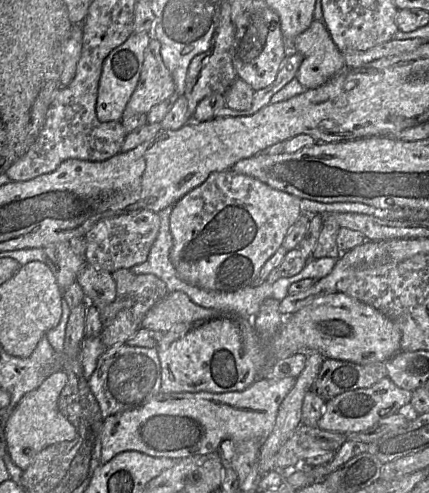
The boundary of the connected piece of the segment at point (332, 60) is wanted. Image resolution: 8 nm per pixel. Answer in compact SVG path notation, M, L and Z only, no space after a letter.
M313 20L308 29L298 35L294 41L296 52L303 56L296 78L306 89L315 89L326 82L318 81L319 75L329 74L329 80L346 68L344 54L333 42L323 21Z

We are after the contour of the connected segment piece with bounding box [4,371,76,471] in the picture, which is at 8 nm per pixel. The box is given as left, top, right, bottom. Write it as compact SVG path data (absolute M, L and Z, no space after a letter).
M58 371L48 377L37 389L26 393L17 405L6 415L4 422L7 451L21 470L26 470L32 460L44 448L76 437L76 429L62 414L59 397L68 382L68 375Z

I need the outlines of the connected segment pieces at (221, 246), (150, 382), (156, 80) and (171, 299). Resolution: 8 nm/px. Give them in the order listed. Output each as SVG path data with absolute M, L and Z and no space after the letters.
M231 170L212 172L202 184L186 193L172 206L171 214L169 216L170 231L173 237L170 260L175 267L178 276L191 285L213 291L234 292L244 287L251 286L258 278L260 270L265 262L279 247L282 246L286 234L302 214L300 202L301 198L274 189L254 177L235 173Z
M126 343L107 348L98 358L88 384L104 418L144 406L161 392L161 365L157 349Z
M152 38L145 52L145 59L137 87L133 92L123 115L133 115L135 113L148 114L153 106L163 102L175 93L174 80L163 62L160 50L160 42L156 38Z
M174 291L167 293L147 311L141 326L165 333L176 324L192 323L218 316L221 316L218 310L199 306L184 292Z

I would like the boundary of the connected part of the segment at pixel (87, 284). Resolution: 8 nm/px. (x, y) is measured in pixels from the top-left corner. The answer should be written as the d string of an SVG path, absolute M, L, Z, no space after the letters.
M86 264L80 270L77 282L89 303L104 307L115 301L116 284L111 273L97 270Z

